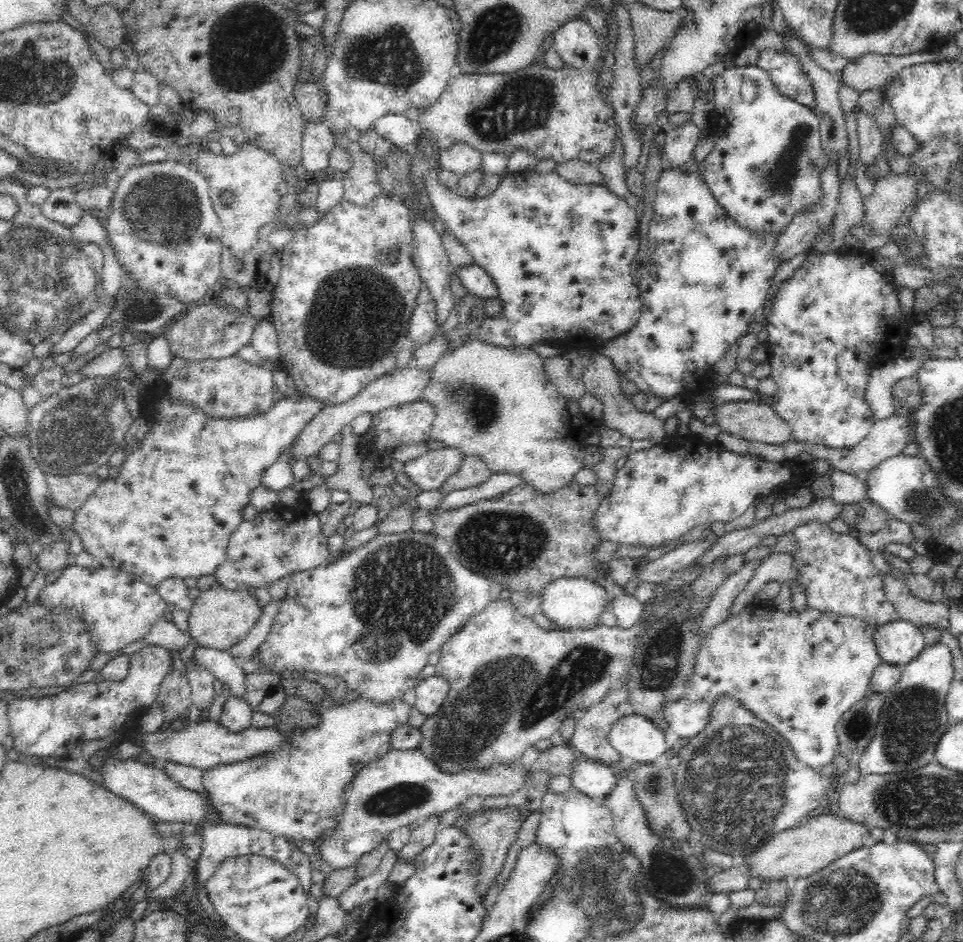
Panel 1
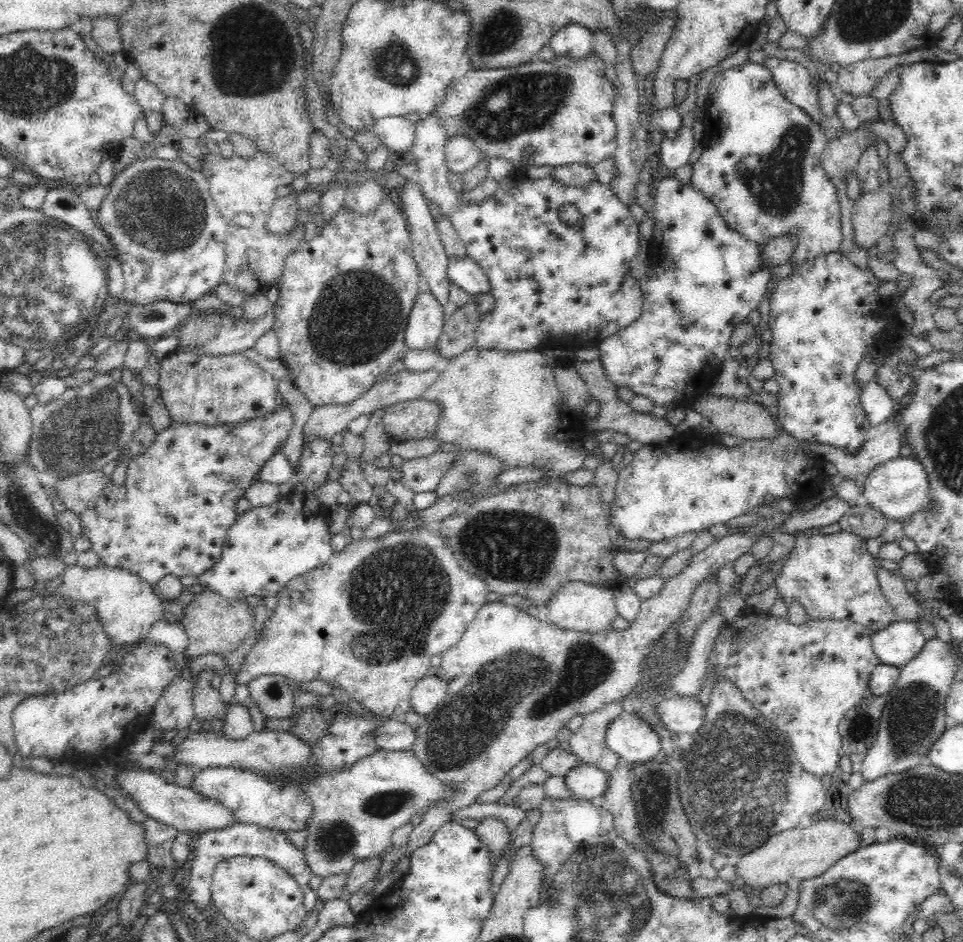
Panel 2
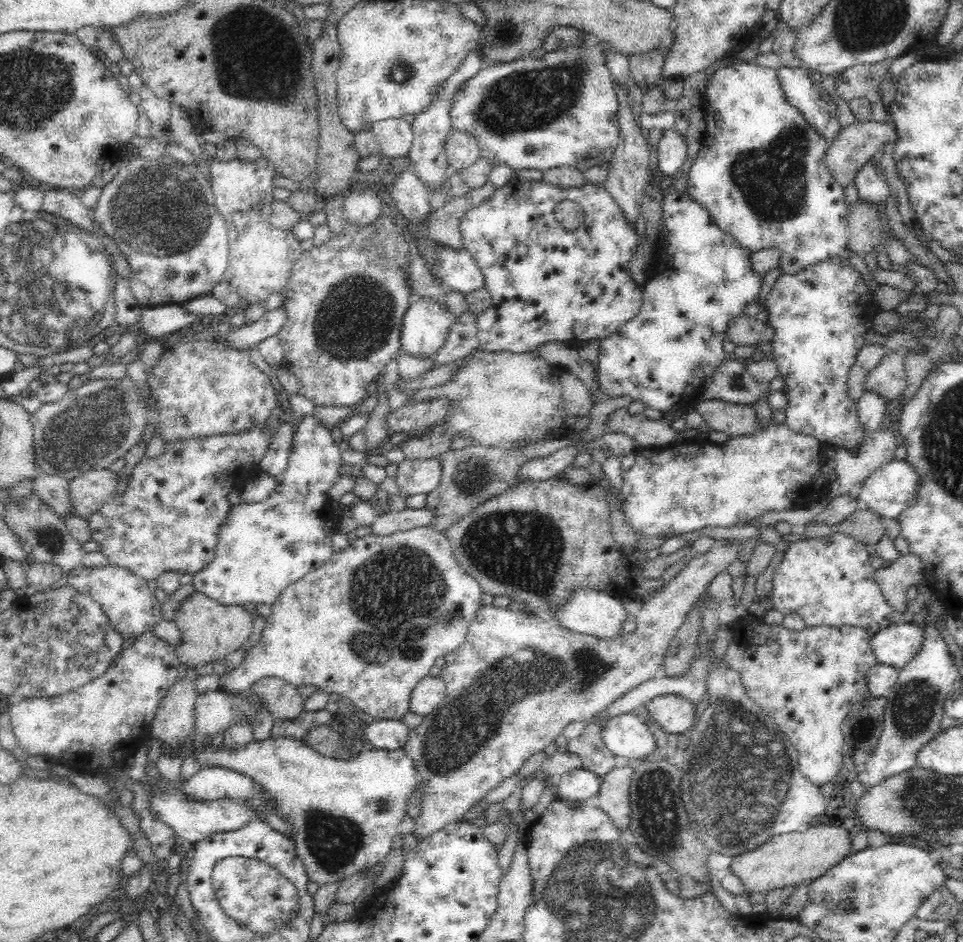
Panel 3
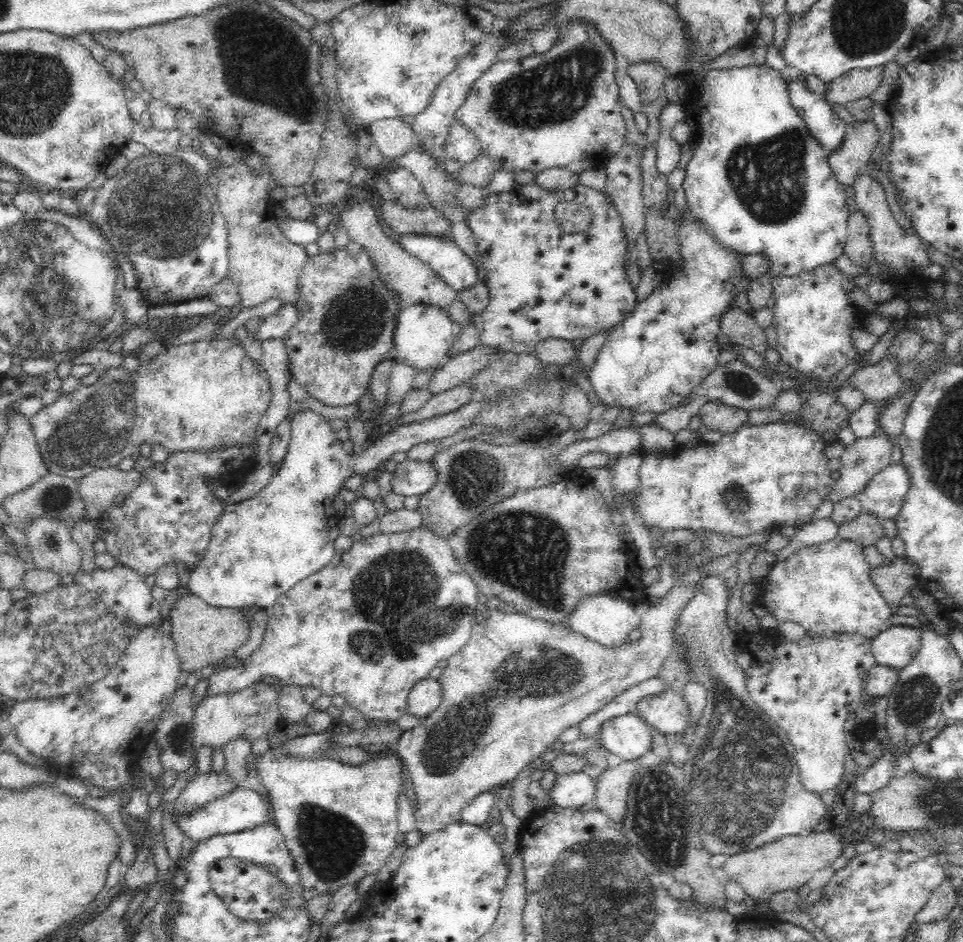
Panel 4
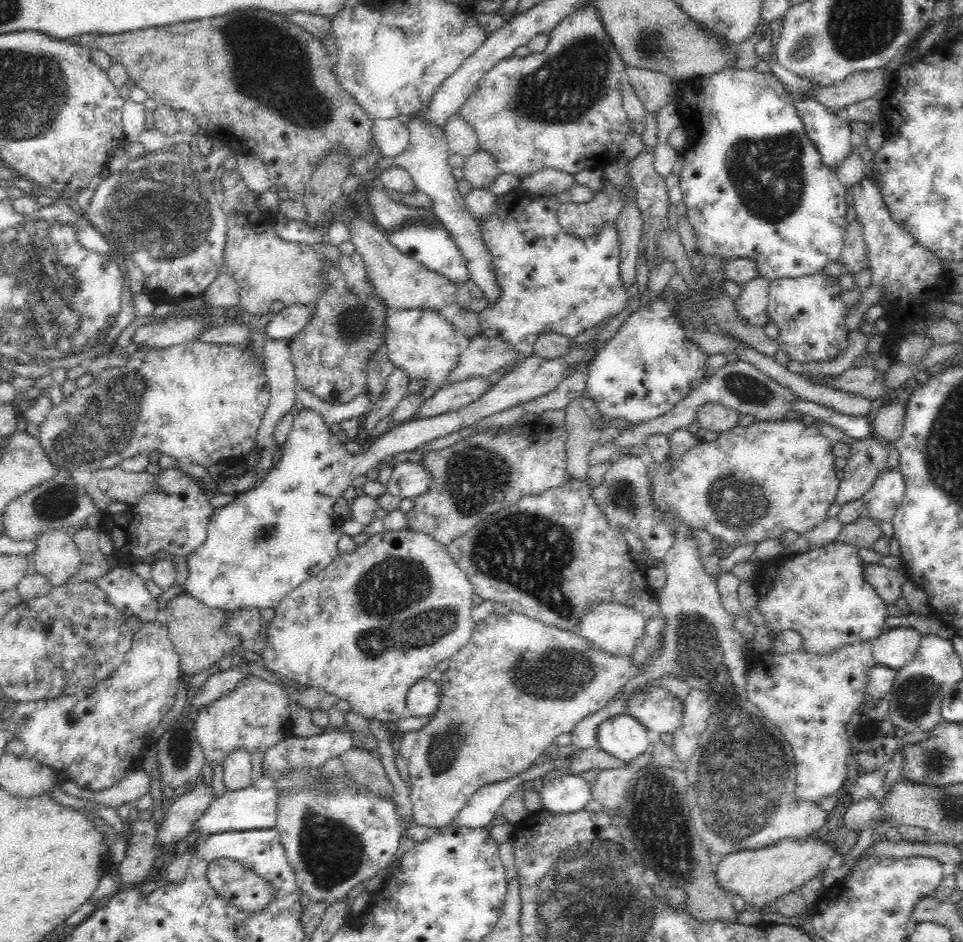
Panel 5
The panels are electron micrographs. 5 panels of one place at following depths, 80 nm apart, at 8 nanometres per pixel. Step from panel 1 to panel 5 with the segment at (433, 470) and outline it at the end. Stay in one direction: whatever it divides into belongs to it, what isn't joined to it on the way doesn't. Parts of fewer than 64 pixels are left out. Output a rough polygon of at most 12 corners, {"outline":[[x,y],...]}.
{"outline":[[409,460],[392,464],[386,490],[415,499],[430,485],[424,467]]}

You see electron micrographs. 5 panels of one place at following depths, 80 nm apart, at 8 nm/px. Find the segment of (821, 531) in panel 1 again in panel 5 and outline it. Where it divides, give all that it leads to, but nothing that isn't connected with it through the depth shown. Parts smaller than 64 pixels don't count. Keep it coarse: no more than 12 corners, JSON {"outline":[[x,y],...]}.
{"outline":[[837,540],[760,584],[771,632],[816,655],[884,634],[858,548]]}

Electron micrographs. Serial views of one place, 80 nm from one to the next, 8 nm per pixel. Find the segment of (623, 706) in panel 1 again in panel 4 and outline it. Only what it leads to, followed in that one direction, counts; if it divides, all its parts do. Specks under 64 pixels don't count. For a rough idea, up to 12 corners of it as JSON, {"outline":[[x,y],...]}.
{"outline":[[596,739],[564,743],[560,753],[583,754],[584,774],[593,781],[606,770],[610,754]]}

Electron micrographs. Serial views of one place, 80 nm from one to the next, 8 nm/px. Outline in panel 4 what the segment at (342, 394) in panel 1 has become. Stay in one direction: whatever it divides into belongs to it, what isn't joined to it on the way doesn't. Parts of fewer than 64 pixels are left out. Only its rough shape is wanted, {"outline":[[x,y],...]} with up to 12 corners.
{"outline":[[368,253],[310,256],[293,379],[357,403],[392,349],[396,295]]}

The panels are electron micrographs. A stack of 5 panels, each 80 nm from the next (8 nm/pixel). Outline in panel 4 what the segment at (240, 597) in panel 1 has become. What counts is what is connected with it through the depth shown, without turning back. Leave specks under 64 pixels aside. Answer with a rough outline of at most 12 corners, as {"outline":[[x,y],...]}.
{"outline":[[188,592],[169,609],[181,670],[216,665],[246,644],[240,609]]}

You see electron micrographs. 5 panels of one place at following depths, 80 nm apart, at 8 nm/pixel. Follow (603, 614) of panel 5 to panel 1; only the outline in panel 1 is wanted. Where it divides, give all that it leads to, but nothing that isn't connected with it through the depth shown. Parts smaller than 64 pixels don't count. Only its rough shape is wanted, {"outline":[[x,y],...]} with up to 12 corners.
{"outline":[[584,577],[548,584],[540,611],[562,629],[593,629],[610,605]]}

